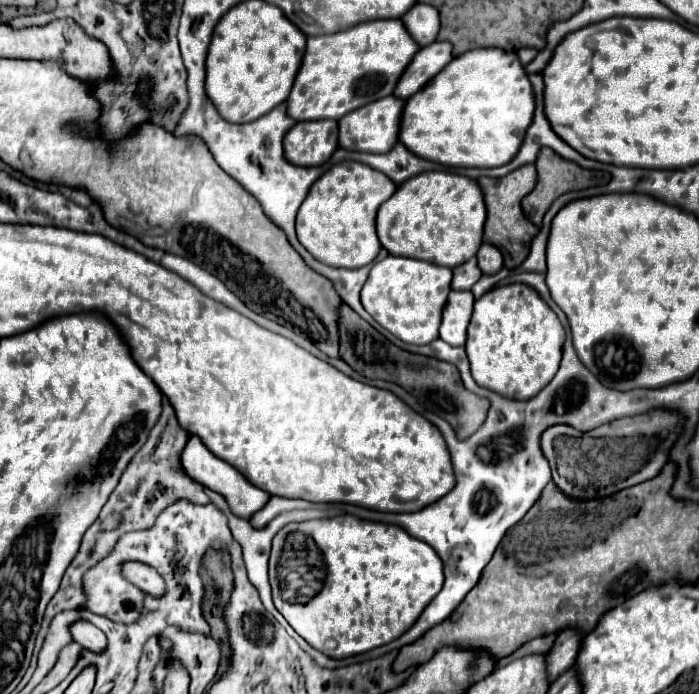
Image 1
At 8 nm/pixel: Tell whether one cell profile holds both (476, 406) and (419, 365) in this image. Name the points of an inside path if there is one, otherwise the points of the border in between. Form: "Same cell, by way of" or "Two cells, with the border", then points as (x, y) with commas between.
Same cell, by way of (448, 382)

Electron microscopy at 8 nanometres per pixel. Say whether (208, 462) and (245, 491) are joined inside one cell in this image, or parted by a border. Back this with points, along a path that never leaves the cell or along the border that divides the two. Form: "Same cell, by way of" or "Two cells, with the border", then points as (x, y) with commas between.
Same cell, by way of (227, 478), (243, 488)

